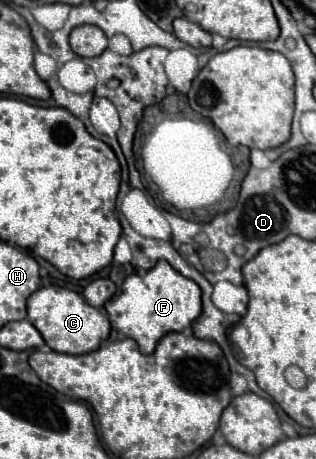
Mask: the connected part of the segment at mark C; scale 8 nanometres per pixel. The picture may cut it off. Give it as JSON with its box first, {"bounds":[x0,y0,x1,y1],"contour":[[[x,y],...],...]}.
{"bounds":[27,286,111,354],"contour":[[[55,286],[39,288],[27,298],[27,318],[39,330],[51,350],[65,354],[93,352],[93,348],[99,348],[107,340],[111,330],[109,318],[99,312],[99,308],[89,306],[81,294]]]}

